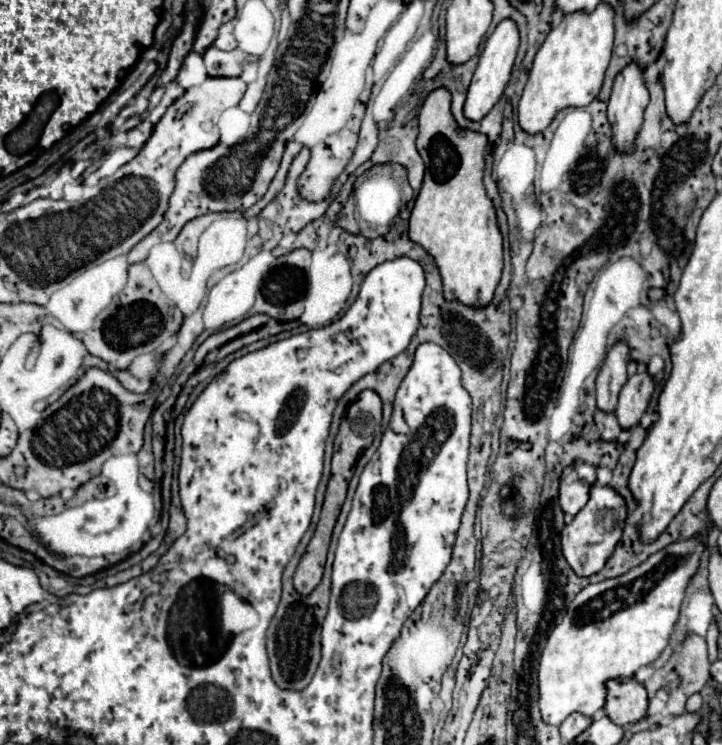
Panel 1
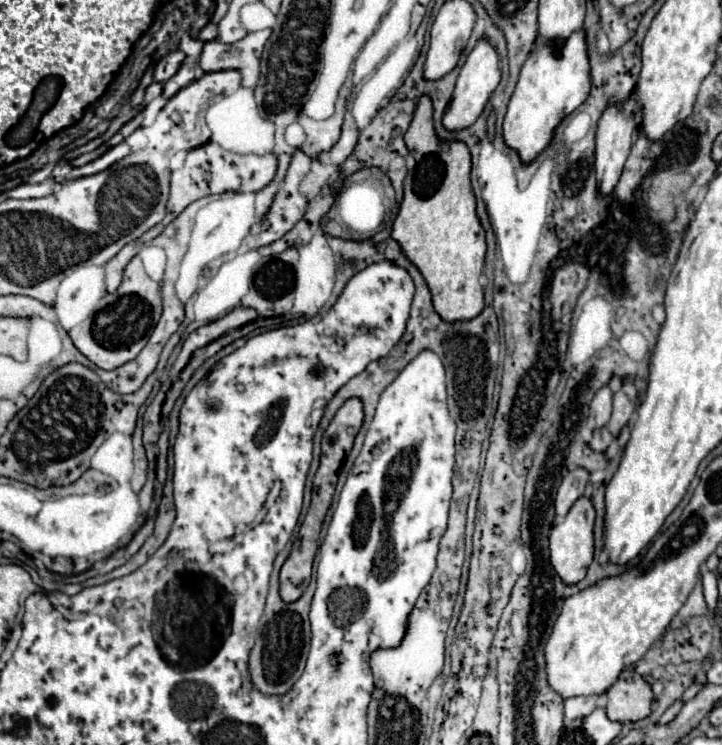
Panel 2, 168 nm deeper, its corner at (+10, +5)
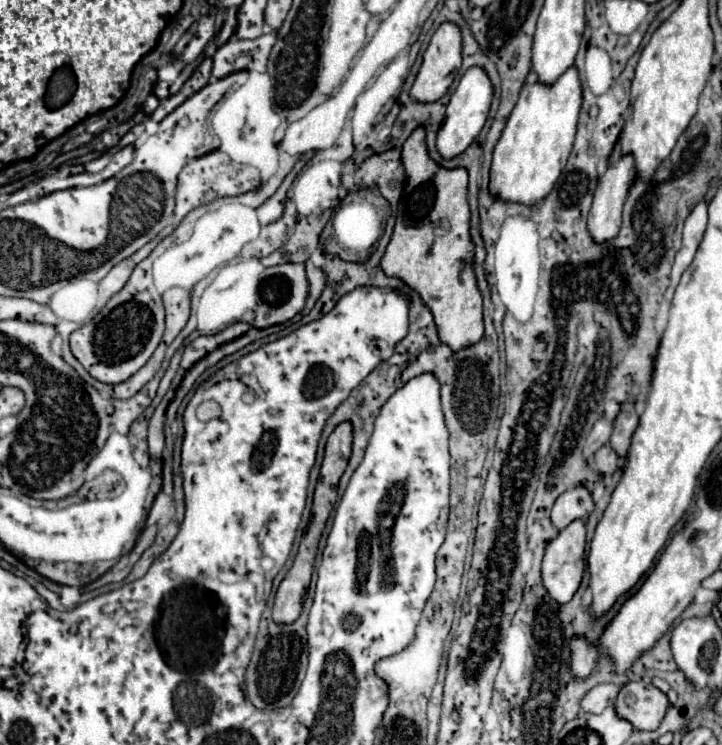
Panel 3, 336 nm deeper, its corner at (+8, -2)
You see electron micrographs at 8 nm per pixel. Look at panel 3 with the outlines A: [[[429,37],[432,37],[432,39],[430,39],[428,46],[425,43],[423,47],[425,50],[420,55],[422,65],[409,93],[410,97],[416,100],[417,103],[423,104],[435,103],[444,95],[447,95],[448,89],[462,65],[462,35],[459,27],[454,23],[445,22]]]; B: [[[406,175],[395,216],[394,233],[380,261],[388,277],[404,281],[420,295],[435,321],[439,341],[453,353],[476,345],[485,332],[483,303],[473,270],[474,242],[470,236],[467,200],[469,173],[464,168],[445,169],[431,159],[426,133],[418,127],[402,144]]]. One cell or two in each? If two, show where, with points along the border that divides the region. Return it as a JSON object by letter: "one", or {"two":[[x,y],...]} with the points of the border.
{"A":"one","B":"one"}

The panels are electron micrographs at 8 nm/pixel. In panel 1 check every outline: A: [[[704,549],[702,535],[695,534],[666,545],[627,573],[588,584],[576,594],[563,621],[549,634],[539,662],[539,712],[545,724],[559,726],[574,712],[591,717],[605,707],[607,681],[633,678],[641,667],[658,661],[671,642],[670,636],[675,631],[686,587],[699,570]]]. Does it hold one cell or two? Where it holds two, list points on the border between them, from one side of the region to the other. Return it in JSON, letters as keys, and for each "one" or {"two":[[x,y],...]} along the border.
{"A":"one"}

